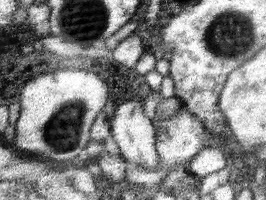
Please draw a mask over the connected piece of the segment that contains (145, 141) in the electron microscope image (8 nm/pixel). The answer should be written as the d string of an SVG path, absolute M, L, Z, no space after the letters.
M126 101L114 112L113 139L120 147L120 155L130 163L138 163L150 170L159 167L157 127L151 108L142 101Z

